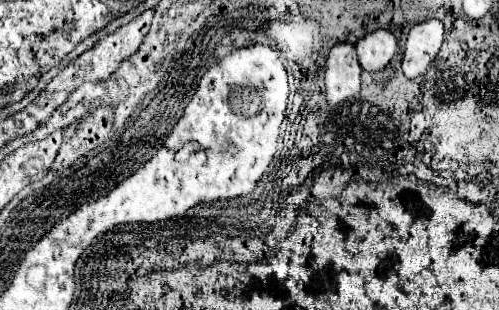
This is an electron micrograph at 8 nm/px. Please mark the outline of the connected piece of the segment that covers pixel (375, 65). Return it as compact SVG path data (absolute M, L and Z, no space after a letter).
M376 30L358 42L356 52L366 72L380 72L396 54L396 38L388 30Z

